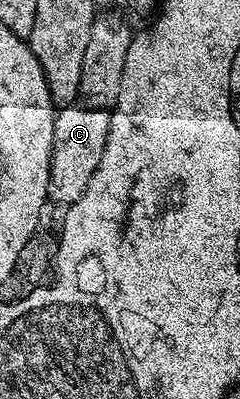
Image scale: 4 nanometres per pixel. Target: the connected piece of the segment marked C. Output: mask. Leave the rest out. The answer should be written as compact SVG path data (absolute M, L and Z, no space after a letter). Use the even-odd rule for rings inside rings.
M83 103L64 105L56 112L53 125L53 155L49 171L48 198L56 201L60 207L77 203L85 189L89 187L89 179L93 179L93 171L97 171L97 163L101 163L101 151L105 151L105 143L109 139L110 112L106 109L93 109Z

